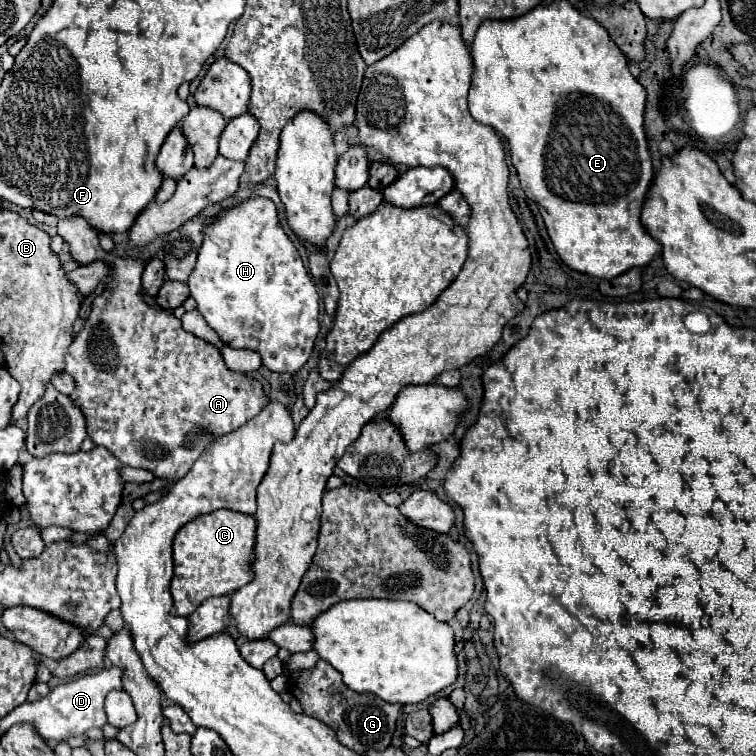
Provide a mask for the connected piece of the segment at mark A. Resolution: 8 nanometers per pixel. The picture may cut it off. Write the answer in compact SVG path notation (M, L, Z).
M79 216L71 220L59 220L57 228L59 236L69 244L71 258L77 264L87 266L101 260L111 266L103 294L93 300L93 308L83 330L75 336L65 354L65 372L75 380L75 390L69 398L83 412L91 440L97 446L107 448L113 456L119 458L121 464L149 470L157 478L179 480L189 472L191 464L203 454L211 440L241 428L247 420L257 416L269 402L269 396L263 392L261 382L253 376L229 370L221 358L219 348L185 332L181 328L181 320L175 318L169 310L153 308L141 298L141 274L145 260L117 260L117 256L103 252L97 232Z

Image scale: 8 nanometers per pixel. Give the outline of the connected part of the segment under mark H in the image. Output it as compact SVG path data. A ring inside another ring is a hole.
M251 198L235 208L223 210L219 220L205 228L203 246L187 284L191 296L197 300L197 310L227 346L257 352L263 366L271 372L297 374L309 360L319 334L319 294L297 248L279 226L277 210L271 200Z

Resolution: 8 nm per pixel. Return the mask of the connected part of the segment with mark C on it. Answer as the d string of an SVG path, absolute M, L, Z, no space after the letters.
M215 510L211 514L203 514L189 524L185 524L179 534L175 536L173 542L173 560L175 560L175 576L171 580L171 594L173 598L173 608L175 614L179 616L189 616L195 612L201 602L213 596L227 596L245 586L247 582L253 580L255 572L251 570L251 562L255 560L255 518L247 514L239 514L233 510Z

